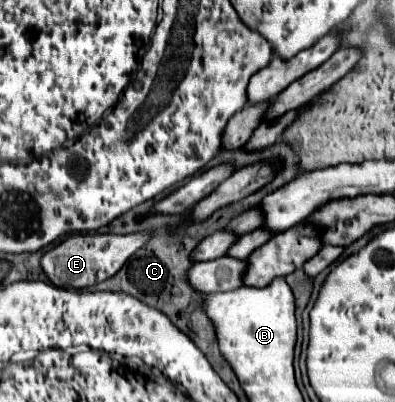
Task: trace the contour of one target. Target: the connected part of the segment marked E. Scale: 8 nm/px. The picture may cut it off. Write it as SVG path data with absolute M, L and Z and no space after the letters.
M141 231L141 233L129 233L129 235L113 235L113 233L79 233L69 239L65 239L61 245L53 247L47 251L41 259L43 271L51 279L53 285L65 287L65 289L83 289L91 287L103 279L113 277L123 263L137 251L141 249L147 241L151 239L151 233Z

